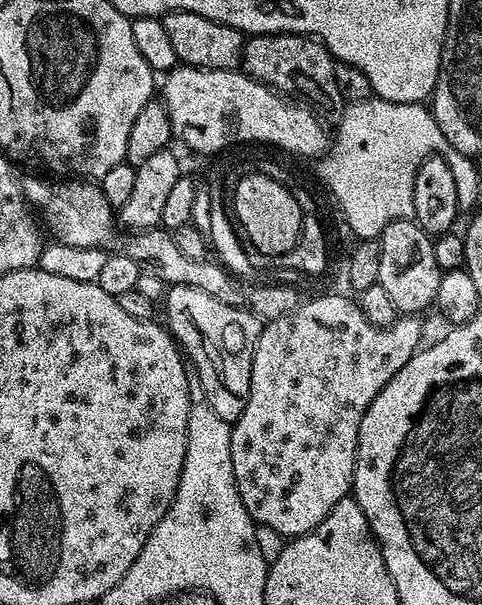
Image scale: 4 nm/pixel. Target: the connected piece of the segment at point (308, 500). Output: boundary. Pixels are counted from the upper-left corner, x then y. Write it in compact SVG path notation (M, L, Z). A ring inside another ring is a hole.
M320 295L309 303L301 302L292 312L286 313L276 320L267 321L261 326L258 345L254 349L252 368L250 369L250 397L246 401L246 409L242 409L242 417L238 417L232 424L232 440L230 441L230 461L234 465L234 481L238 493L242 497L242 505L246 505L246 513L250 513L253 523L261 527L274 529L274 533L285 537L304 535L312 531L323 521L352 491L352 475L356 471L356 450L358 449L358 429L362 425L362 417L366 409L382 393L382 389L414 357L422 346L420 338L424 335L424 327L419 323L416 315L401 314L389 327L379 327L368 323L362 313L359 302L347 299L344 295Z

